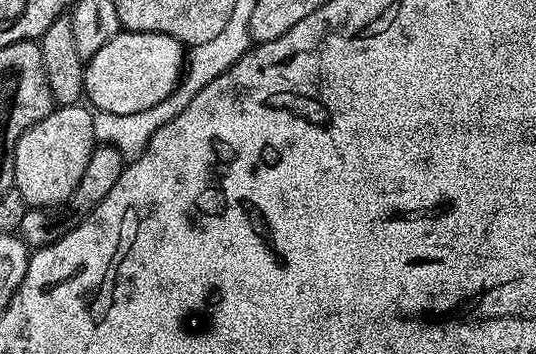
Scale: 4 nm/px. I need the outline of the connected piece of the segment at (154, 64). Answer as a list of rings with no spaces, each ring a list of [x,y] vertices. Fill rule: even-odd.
[[[119,32],[84,66],[84,98],[104,114],[144,112],[173,92],[184,73],[184,47],[172,36],[152,32]]]

